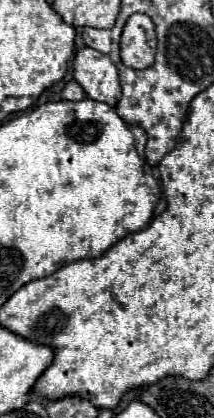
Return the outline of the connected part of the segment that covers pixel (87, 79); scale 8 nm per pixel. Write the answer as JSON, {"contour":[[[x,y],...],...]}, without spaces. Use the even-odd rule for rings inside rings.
{"contour":[[[81,47],[73,59],[73,77],[91,99],[111,107],[119,101],[119,73],[107,55],[91,47]]]}

